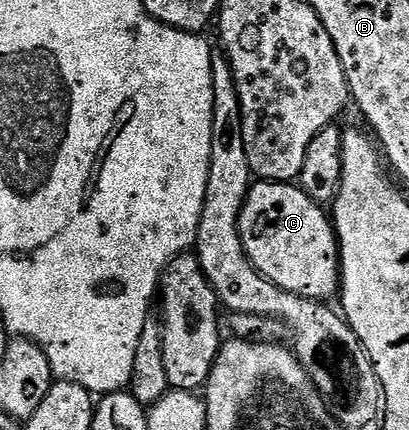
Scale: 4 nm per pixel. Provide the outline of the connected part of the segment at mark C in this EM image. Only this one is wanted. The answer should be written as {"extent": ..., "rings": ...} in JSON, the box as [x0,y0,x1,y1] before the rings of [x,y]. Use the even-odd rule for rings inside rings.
{"extent":[238,181,340,301],"rings":[[[258,181],[253,184],[244,201],[244,209],[238,218],[238,232],[250,263],[262,272],[269,283],[305,299],[330,301],[340,291],[340,260],[338,257],[338,236],[334,234],[331,216],[326,215],[321,206],[313,203],[303,193],[301,186],[293,182],[267,183]]]}

